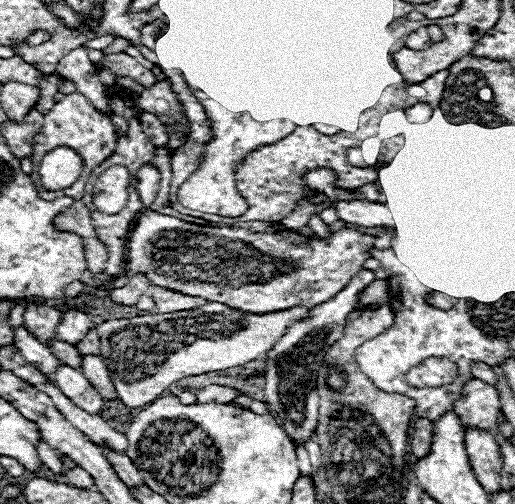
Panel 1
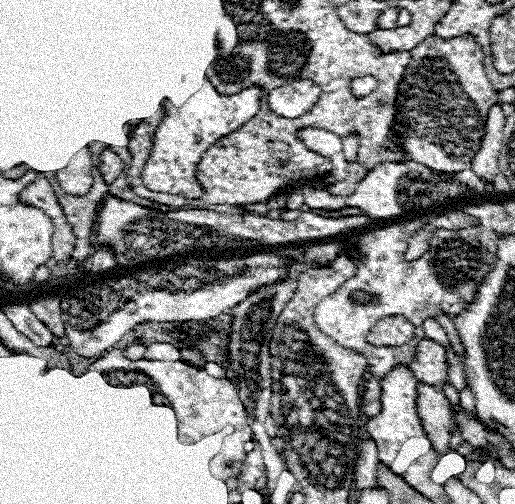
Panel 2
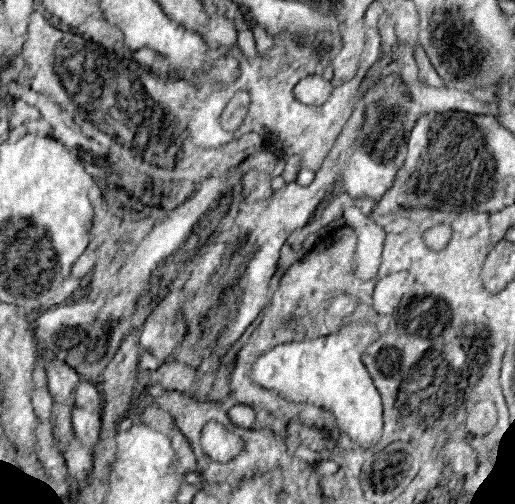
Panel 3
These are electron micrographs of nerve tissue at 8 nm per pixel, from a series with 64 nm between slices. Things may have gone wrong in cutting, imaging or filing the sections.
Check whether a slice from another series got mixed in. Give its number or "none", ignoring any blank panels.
none

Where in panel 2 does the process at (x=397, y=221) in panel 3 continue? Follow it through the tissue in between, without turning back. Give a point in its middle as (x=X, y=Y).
(x=352, y=143)

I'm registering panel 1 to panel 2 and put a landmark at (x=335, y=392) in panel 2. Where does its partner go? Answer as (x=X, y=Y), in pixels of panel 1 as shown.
(x=380, y=433)

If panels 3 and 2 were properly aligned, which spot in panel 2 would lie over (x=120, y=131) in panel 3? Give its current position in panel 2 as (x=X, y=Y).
(x=290, y=389)

